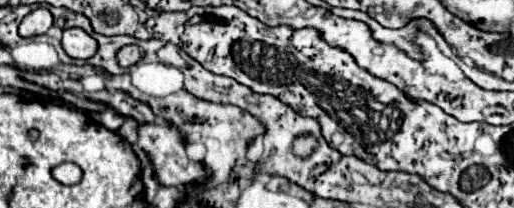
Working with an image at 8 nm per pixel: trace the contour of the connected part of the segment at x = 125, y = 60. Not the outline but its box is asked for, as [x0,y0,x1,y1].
[118,45,140,67]

